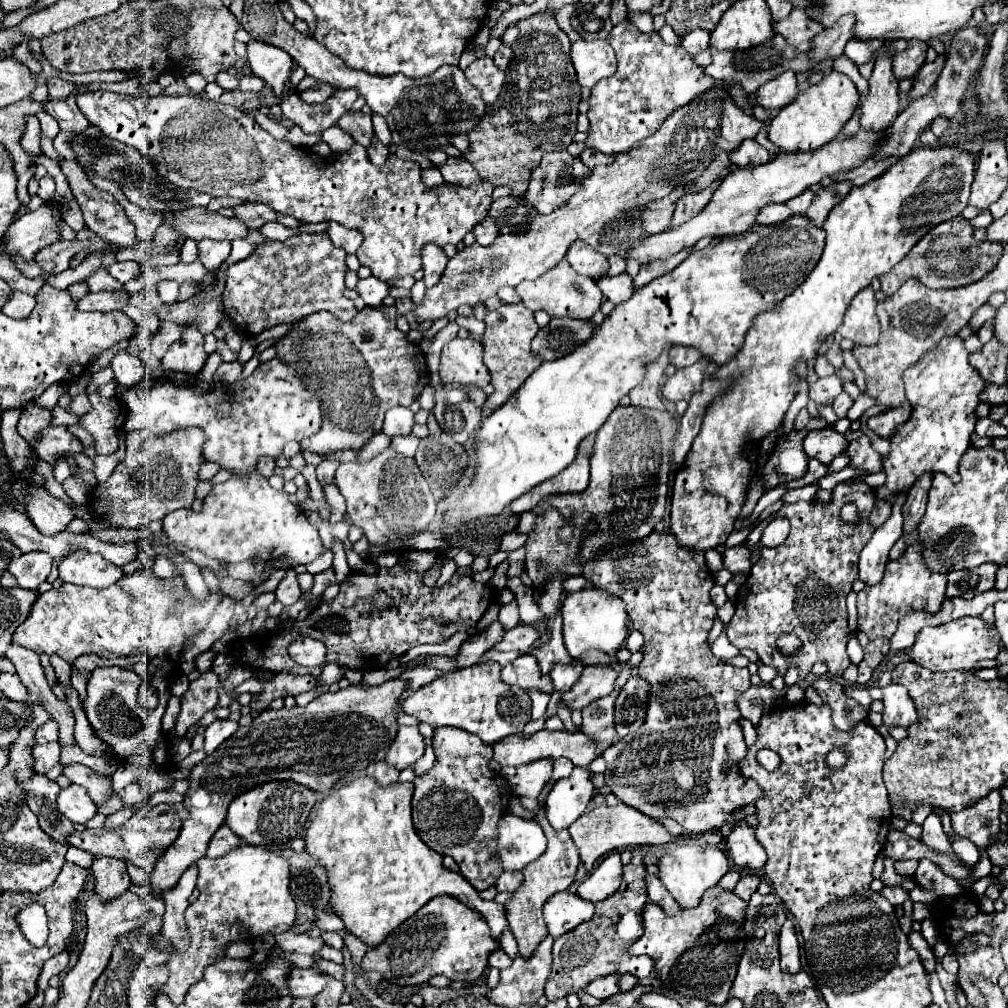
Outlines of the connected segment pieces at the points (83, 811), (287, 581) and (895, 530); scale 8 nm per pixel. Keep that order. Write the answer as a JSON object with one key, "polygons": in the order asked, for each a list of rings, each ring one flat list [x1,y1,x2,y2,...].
{"polygons":[[[70,784,66,790,60,790,58,808,74,824,86,824,96,814,96,806,86,788,78,784]],[[288,570,286,572,286,576,282,578,282,582,278,584,278,588,276,588,276,600,278,602,282,602,284,606,290,606,290,604,294,604,298,598,300,598,300,588,298,588,298,580,296,580,296,572,292,572,292,570]],[[906,492,894,494,890,502,892,514,890,518,878,526,870,538,870,542,860,552,860,580,866,584,876,584,884,576,884,566,888,562,888,552,894,542,902,536,902,504,906,500]]]}

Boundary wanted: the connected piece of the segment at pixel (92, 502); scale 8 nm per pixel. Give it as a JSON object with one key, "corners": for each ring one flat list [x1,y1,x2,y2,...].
{"corners":[[200,428,176,430,164,436,136,430,126,434,126,456,114,468,112,476,96,486,88,498,88,510,94,520,124,528,146,526,152,520,162,520,178,508,190,508,198,484,204,432]]}

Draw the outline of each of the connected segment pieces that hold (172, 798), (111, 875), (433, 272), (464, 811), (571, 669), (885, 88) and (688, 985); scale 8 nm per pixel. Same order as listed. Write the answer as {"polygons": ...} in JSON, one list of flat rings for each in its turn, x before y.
{"polygons":[[[160,791,154,793,150,799,150,806,156,806,160,803,174,804,177,802,183,802,184,795,176,793,174,791]],[[94,856,92,872,96,880,96,894,102,896,104,900,120,896,130,886,126,864,122,864,120,860,106,858,106,856]],[[426,244,422,248,422,270,424,270,424,282,428,288,440,280,444,268,446,268,446,262,448,262,448,258,440,246]],[[436,730,432,748,436,754,434,768,414,780,414,828,426,846,438,854,452,856,460,866,460,874,476,890,484,890,502,874,490,848,496,838,498,820,508,810,508,782,488,768,492,746,484,746,480,738,466,730]],[[574,660,568,666,562,666,562,664,554,666,552,674,550,674,550,678,554,682,554,690,560,694,566,694,572,688,572,684,578,682,580,674,582,674,582,662,578,662,578,660]],[[880,54,870,76,870,90,860,100,860,126,886,130,898,116,898,82,892,74,892,56]],[[720,886,708,888,700,900,700,904,696,908,682,908,678,910,674,916,668,916,658,904,648,902,644,908,644,934,640,940,636,940,628,954,646,954,654,960,656,972,662,980,662,986,666,990,684,994,684,996,696,996,696,998,704,998,712,1004,722,1006,728,1000,730,988,732,988,732,980,736,976,736,966,740,962,742,950,744,950,744,916,746,916,746,906,748,902,738,898,734,892,730,890,722,890]]]}

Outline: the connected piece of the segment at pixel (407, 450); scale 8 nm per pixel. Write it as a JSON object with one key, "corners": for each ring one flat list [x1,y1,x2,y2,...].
{"corners":[[408,434,408,436,396,436,392,438,392,448,402,454,402,456,414,456,416,454,416,448,418,448,418,442,420,438,414,436,414,434]]}

